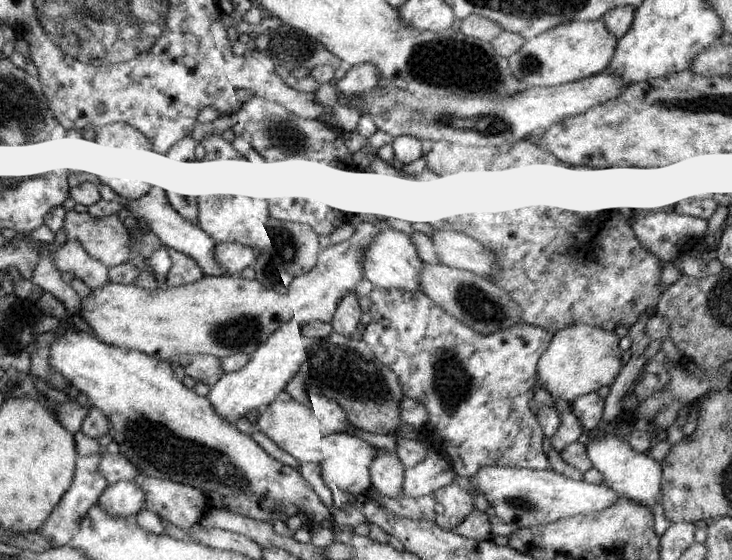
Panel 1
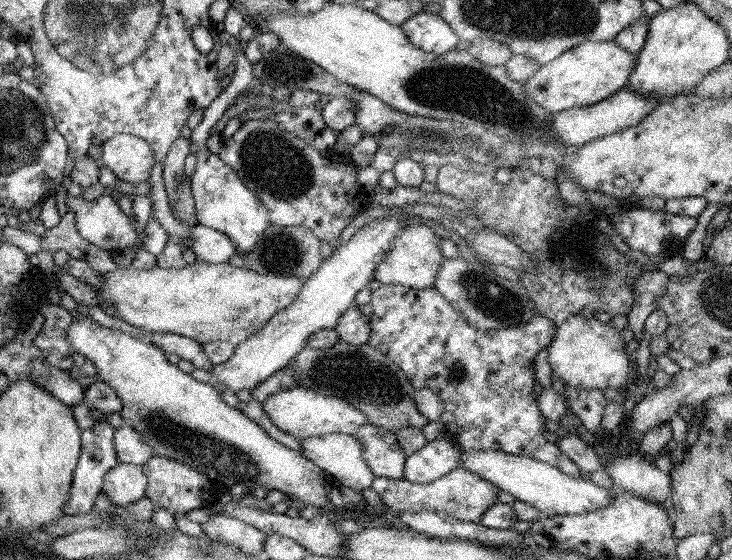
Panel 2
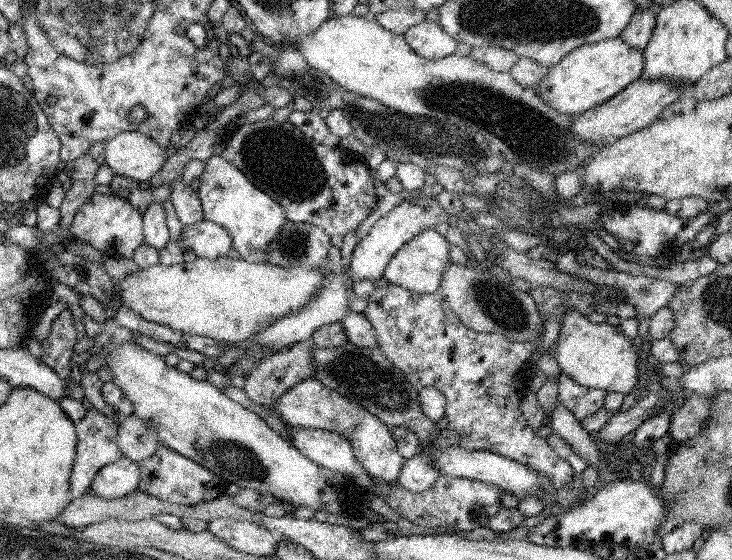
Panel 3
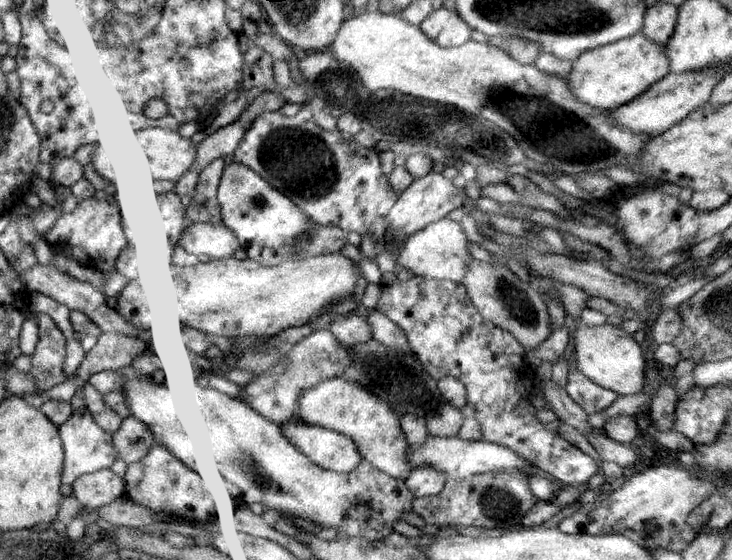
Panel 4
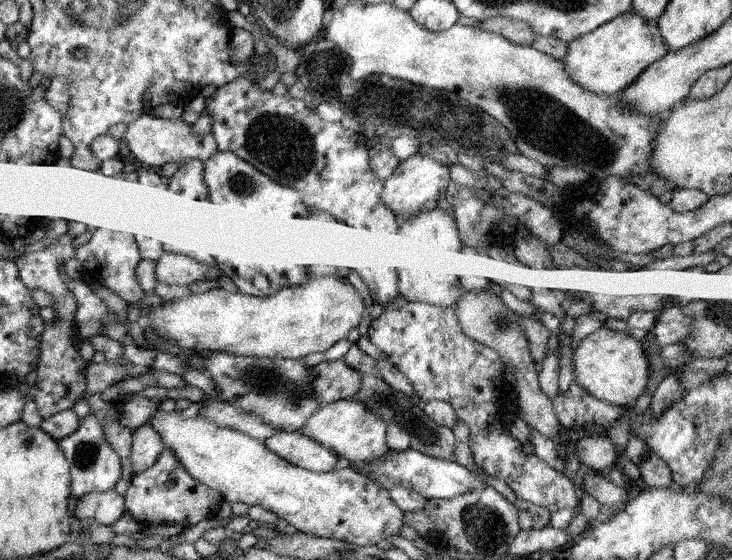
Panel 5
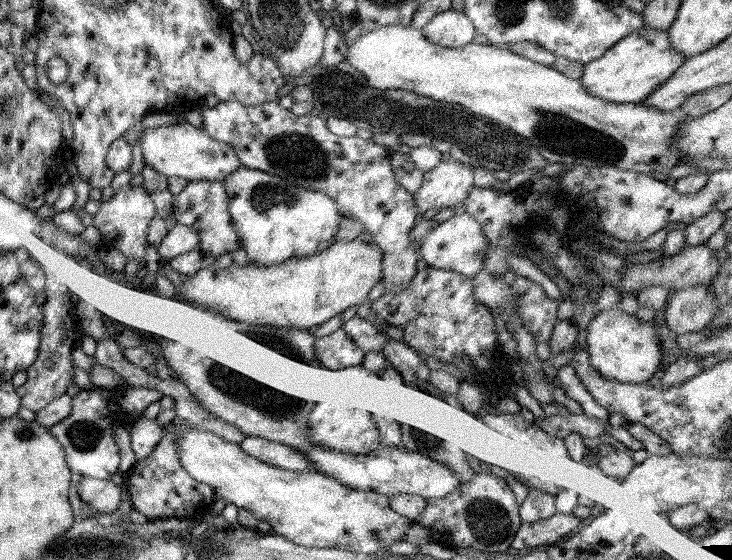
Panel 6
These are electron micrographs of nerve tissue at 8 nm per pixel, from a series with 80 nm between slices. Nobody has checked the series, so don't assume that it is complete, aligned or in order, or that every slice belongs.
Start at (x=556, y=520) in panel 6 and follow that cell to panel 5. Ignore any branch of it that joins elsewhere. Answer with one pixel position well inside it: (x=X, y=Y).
(x=530, y=544)

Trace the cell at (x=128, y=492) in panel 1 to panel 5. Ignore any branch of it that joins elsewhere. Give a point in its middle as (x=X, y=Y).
(x=105, y=508)

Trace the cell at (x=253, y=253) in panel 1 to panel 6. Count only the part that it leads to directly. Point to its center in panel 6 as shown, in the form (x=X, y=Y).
(x=180, y=240)

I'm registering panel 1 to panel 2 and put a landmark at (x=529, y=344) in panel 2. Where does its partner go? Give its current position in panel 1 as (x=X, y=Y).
(x=527, y=353)

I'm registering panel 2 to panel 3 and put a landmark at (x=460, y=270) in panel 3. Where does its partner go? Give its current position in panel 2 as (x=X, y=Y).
(x=461, y=269)

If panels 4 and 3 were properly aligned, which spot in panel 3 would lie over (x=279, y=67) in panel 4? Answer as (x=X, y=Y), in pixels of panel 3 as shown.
(x=258, y=68)

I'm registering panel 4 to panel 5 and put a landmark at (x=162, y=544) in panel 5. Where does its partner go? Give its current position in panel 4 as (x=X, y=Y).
(x=166, y=536)

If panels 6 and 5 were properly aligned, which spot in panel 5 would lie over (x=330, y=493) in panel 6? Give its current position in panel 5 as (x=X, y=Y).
(x=339, y=488)

